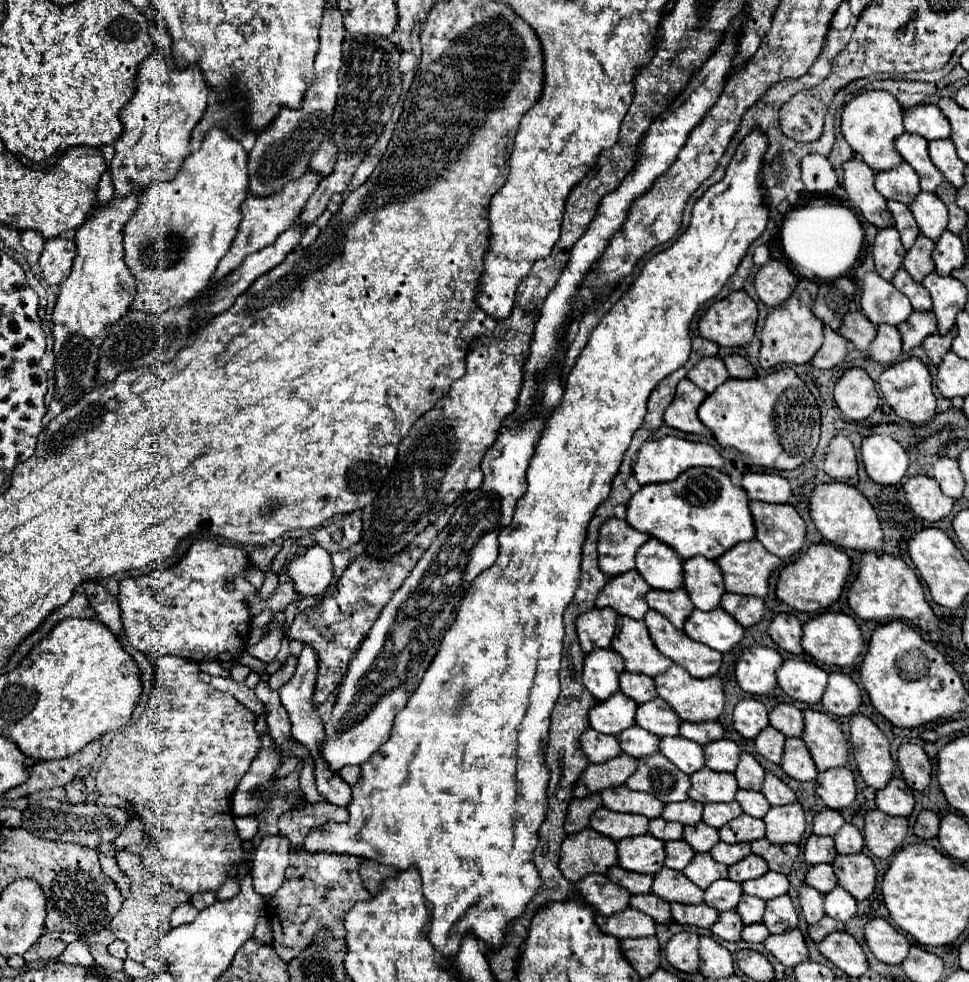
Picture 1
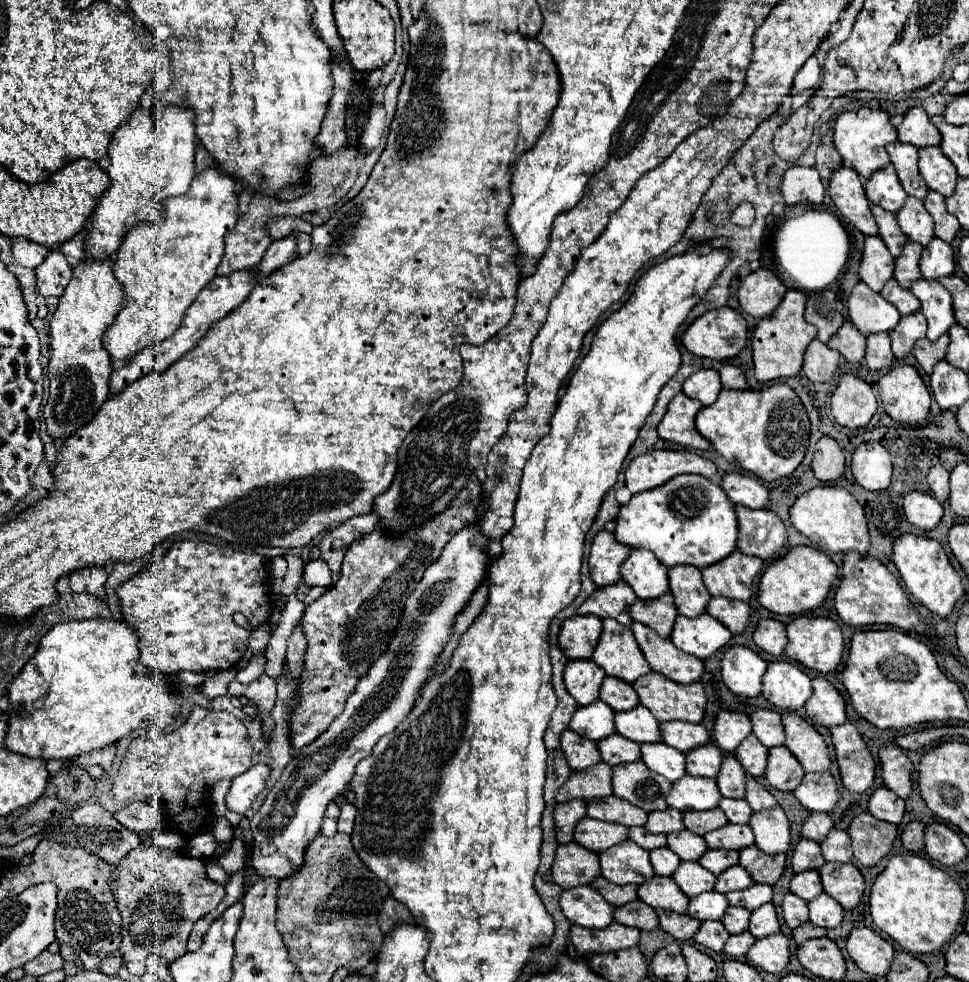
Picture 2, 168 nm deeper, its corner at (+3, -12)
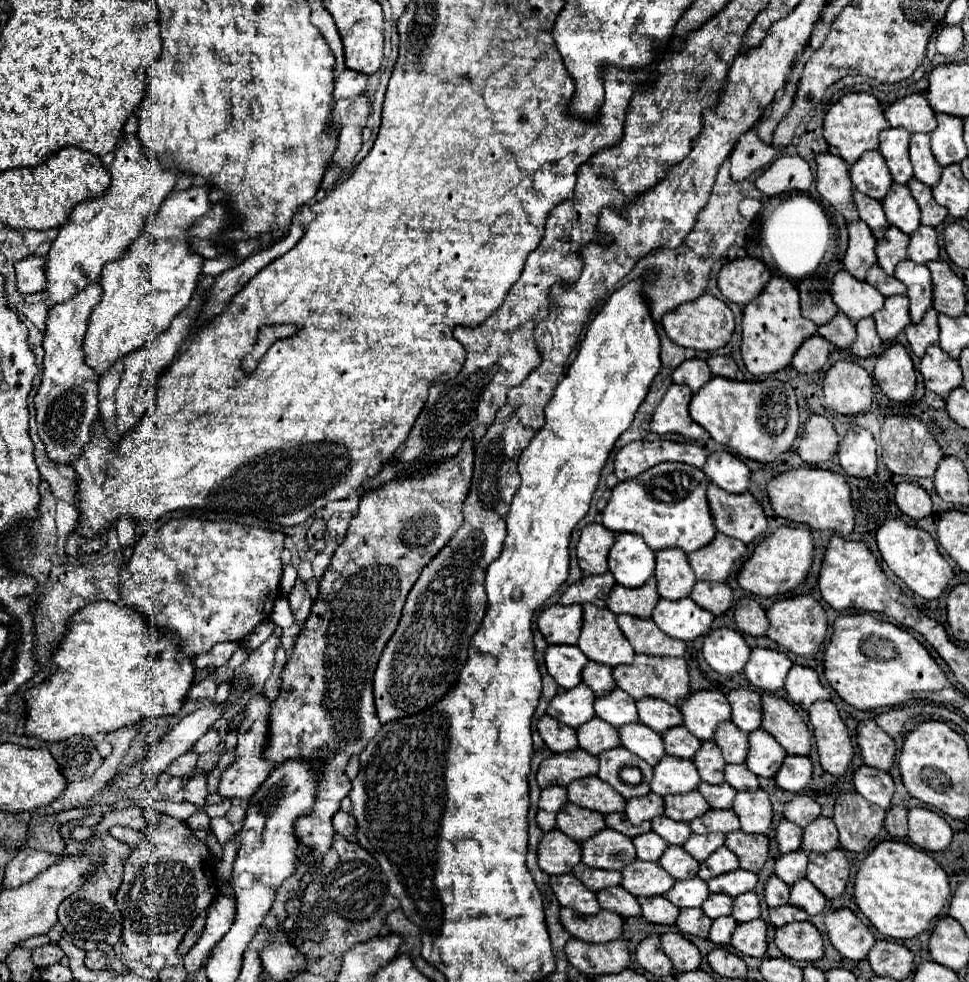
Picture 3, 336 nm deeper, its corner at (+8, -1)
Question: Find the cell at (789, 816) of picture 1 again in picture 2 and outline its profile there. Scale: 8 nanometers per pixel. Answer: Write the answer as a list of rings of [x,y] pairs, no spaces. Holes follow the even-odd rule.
[[[772,807],[760,813],[754,813],[750,827],[756,835],[756,847],[766,853],[788,853],[792,837],[790,823],[782,807]]]

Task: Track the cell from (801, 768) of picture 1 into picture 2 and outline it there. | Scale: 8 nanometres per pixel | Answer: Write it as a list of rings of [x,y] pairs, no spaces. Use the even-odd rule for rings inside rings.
[[[772,747],[768,751],[768,769],[766,779],[774,789],[794,791],[804,777],[804,769],[796,761],[796,757],[788,751],[788,747]]]

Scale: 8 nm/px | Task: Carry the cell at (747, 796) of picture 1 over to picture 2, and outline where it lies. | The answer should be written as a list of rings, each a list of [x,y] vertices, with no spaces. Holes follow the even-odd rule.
[[[722,799],[720,809],[726,813],[730,823],[746,825],[748,819],[752,817],[752,809],[748,807],[748,801],[744,801],[744,799]]]

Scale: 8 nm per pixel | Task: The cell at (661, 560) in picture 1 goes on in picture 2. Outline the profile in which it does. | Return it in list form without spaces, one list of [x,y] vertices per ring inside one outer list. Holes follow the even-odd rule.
[[[634,549],[630,553],[630,557],[622,563],[620,573],[622,573],[622,579],[634,589],[638,599],[656,599],[656,595],[664,595],[664,591],[670,591],[670,587],[668,587],[668,567],[664,567],[664,563],[660,563],[656,559],[656,555],[652,555],[652,551]]]

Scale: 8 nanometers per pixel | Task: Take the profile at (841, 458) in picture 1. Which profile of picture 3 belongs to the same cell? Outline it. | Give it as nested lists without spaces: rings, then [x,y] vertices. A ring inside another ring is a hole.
[[[817,414],[809,416],[809,420],[805,422],[805,434],[801,436],[797,454],[807,464],[815,466],[819,462],[829,460],[837,452],[837,446],[839,446],[839,438],[829,418]]]

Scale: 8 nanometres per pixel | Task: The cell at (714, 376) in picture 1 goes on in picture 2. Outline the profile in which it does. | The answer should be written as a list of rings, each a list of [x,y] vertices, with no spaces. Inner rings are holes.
[[[700,369],[684,381],[684,393],[692,399],[698,399],[702,405],[712,405],[718,399],[720,391],[722,381],[714,369]]]

